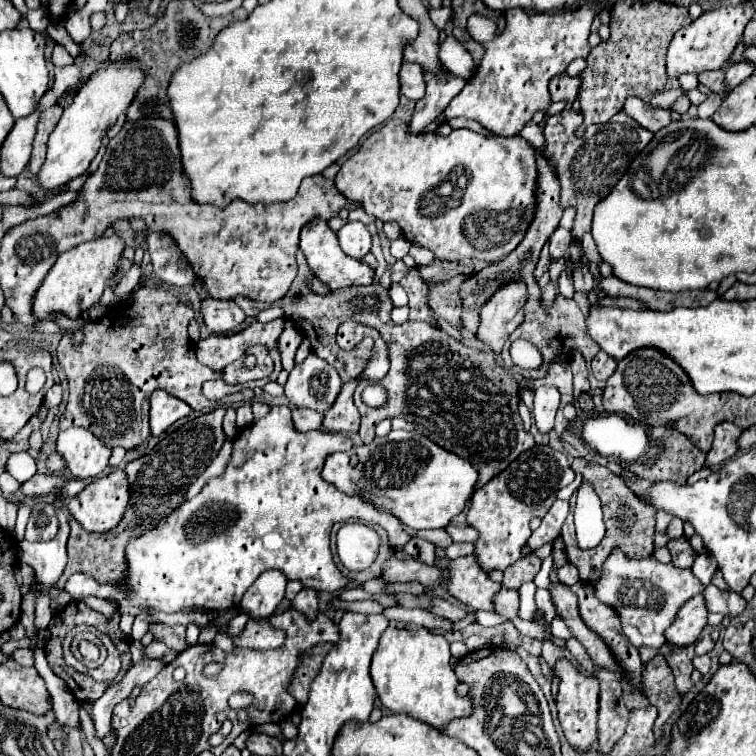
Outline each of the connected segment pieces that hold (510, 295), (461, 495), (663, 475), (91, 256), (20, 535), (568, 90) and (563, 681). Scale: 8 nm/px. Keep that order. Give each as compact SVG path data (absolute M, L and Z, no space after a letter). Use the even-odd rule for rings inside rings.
M520 283L500 287L496 295L482 307L476 337L486 343L494 353L500 353L510 333L524 321L526 291Z
M390 431L386 437L376 437L368 445L358 445L344 453L332 453L324 463L322 477L346 495L360 493L364 501L372 503L380 511L390 513L402 525L414 531L446 527L472 499L476 485L476 469L466 459L444 451L418 431Z
M658 427L652 429L652 437L656 443L660 443L662 453L658 455L656 463L652 467L644 467L642 463L632 463L628 469L648 481L674 481L674 483L686 483L686 479L704 467L706 453L696 451L692 447L690 439L684 439L684 435L676 435L670 427Z
M116 235L100 237L96 241L82 243L70 251L58 255L56 263L40 283L32 299L32 313L36 319L52 319L56 315L66 315L78 319L84 311L96 305L102 297L102 291L112 285L112 279L120 267L120 257L124 251L124 241Z
M22 504L17 513L16 525L14 532L16 533L16 539L18 542L24 539L24 532L26 523L29 520L31 513L31 506L29 504Z
M562 73L562 75L556 75L550 79L552 101L574 103L578 91L580 91L580 77L570 77L570 75Z
M558 661L554 673L560 677L560 691L556 697L558 707L558 721L562 725L566 741L578 751L588 753L590 745L596 741L596 715L598 715L598 683L596 677L580 675L568 661Z

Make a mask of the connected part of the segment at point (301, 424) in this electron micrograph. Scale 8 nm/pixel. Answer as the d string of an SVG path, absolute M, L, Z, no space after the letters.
M292 409L292 423L294 429L300 433L312 431L312 429L320 429L322 427L322 413L312 411L312 409Z

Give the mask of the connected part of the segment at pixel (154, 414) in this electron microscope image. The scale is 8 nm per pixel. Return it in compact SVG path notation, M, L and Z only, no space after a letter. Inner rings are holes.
M154 391L154 393L150 395L149 416L152 435L158 437L158 435L164 433L172 423L176 423L178 419L190 415L190 411L192 411L192 409L190 409L184 401L168 395L166 391Z

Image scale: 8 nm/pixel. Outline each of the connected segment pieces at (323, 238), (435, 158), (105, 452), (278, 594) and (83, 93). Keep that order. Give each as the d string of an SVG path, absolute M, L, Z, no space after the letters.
M312 219L302 227L300 249L306 257L306 263L308 263L310 271L314 273L314 277L320 279L330 291L336 291L336 289L342 289L342 287L352 287L352 285L370 285L372 283L374 269L370 269L362 261L356 261L356 259L348 257L340 249L336 233L328 227L328 223L324 219Z
M390 119L388 123L384 123L380 129L376 129L374 133L370 133L370 137L360 145L360 149L342 163L338 175L336 175L336 189L352 203L360 203L364 213L374 215L380 221L396 221L404 233L404 237L410 243L418 243L426 249L430 249L438 259L444 261L462 261L462 259L480 259L486 263L492 261L500 261L504 259L508 253L512 253L518 243L524 239L534 213L536 213L536 181L538 181L538 169L536 169L536 153L534 147L524 141L522 137L510 137L510 139L500 139L494 135L480 135L480 133L472 133L468 129L458 129L452 131L448 137L440 137L434 133L424 133L424 135L412 135L404 129L404 121L398 119Z
M82 427L60 431L56 453L64 459L66 471L76 479L94 479L108 467L110 457L110 449Z
M264 571L264 575L260 575L244 593L238 611L246 613L254 621L272 617L284 599L286 583L288 581L284 575L280 575L280 571Z
M110 61L108 67L104 67L104 63L98 65L92 77L86 83L82 83L80 91L74 97L72 107L68 107L62 113L62 119L58 121L56 129L50 135L48 157L36 175L38 185L42 189L50 193L58 193L62 187L66 187L68 181L76 179L90 167L92 159L100 149L102 137L116 123L118 115L122 115L132 103L136 95L136 87L140 87L140 79L144 79L144 73L132 61L124 65Z

